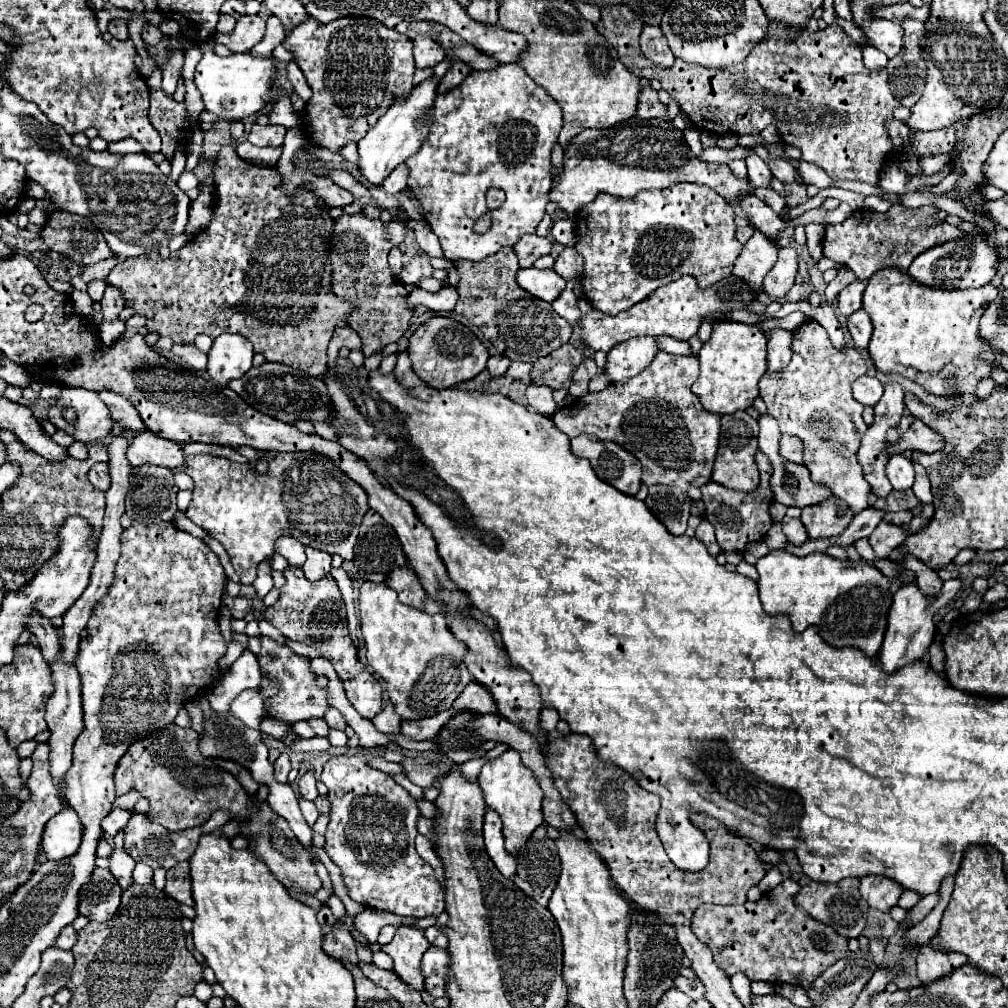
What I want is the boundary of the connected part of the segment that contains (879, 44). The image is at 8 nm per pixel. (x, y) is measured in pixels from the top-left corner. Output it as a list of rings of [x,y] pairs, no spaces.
[[[870,19],[860,27],[866,39],[866,45],[872,45],[892,59],[902,49],[902,27],[886,19]]]

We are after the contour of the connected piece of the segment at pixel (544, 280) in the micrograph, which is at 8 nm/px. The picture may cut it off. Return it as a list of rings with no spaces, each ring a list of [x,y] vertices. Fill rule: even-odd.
[[[520,267],[516,271],[516,283],[530,295],[548,303],[552,303],[566,287],[566,281],[554,269],[536,269],[536,267],[526,269]]]

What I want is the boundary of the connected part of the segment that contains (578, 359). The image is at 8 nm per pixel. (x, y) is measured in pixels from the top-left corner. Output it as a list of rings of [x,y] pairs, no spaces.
[[[566,343],[560,349],[552,351],[544,359],[534,361],[530,379],[536,385],[548,385],[552,389],[569,389],[574,369],[582,363],[582,353]]]

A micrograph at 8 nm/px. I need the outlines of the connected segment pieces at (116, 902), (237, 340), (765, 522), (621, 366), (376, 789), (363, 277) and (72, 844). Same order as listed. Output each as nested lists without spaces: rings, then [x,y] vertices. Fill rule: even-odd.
[[[96,869],[92,873],[92,879],[80,889],[80,915],[88,917],[90,921],[108,921],[116,909],[120,907],[120,895],[122,895],[122,889],[120,885],[116,883],[116,879],[112,877],[112,873],[108,869]]]
[[[224,333],[214,339],[212,349],[208,351],[208,375],[226,385],[232,379],[240,379],[252,367],[252,343],[242,335]]]
[[[762,451],[756,453],[756,465],[760,471],[760,485],[752,493],[740,493],[740,491],[730,491],[714,481],[706,483],[702,491],[702,499],[706,503],[706,519],[714,525],[716,529],[716,539],[718,545],[724,551],[744,551],[748,543],[762,541],[766,531],[772,525],[770,517],[770,503],[772,503],[772,489],[770,489],[770,475],[772,475],[772,463],[762,455]]]
[[[636,337],[626,343],[620,343],[608,353],[604,373],[612,381],[634,377],[640,371],[644,371],[648,363],[652,363],[658,351],[660,347],[658,347],[656,337]]]
[[[344,755],[332,757],[324,765],[320,779],[328,787],[328,799],[332,803],[324,849],[332,857],[332,861],[342,869],[350,897],[356,903],[362,903],[370,909],[390,911],[402,917],[438,917],[444,911],[444,891],[434,875],[434,869],[414,849],[414,837],[418,835],[416,821],[420,817],[416,801],[390,775],[368,767],[366,761],[372,757],[376,755]]]
[[[342,213],[332,231],[332,291],[340,299],[354,305],[350,317],[346,319],[348,327],[352,327],[362,339],[362,351],[366,357],[374,355],[388,343],[396,343],[404,337],[410,327],[410,319],[414,315],[412,305],[406,303],[408,291],[400,283],[400,279],[392,275],[388,269],[388,253],[392,247],[400,245],[406,237],[406,225],[402,221],[394,221],[390,227],[392,235],[386,235],[380,219],[368,219],[364,213],[346,215]]]
[[[62,809],[54,815],[42,833],[42,853],[46,859],[66,859],[78,851],[82,839],[82,823],[72,809]]]

